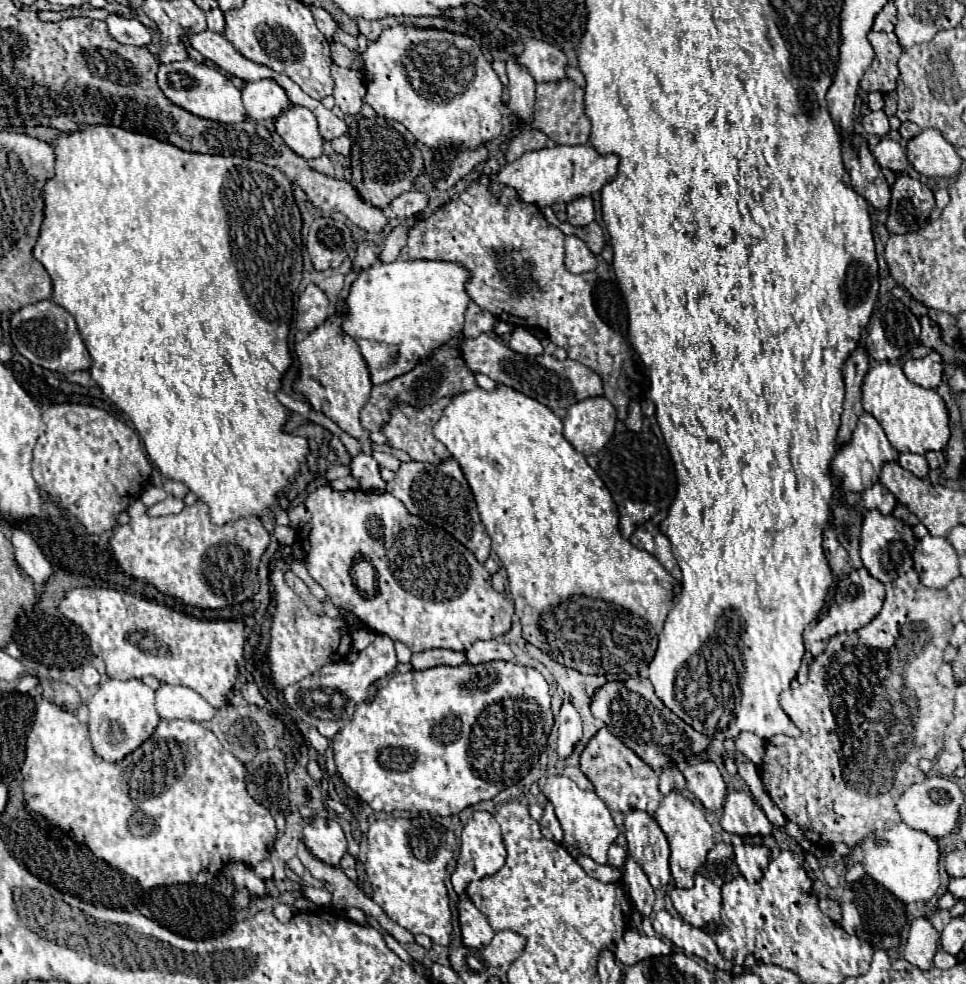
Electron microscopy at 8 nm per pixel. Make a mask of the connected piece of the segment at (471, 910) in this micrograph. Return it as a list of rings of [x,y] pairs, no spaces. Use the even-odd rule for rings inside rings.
[[[466,895],[460,897],[458,911],[460,911],[462,941],[466,941],[464,945],[474,947],[474,949],[486,947],[494,937],[494,929],[490,927],[488,919],[474,907],[474,903]]]

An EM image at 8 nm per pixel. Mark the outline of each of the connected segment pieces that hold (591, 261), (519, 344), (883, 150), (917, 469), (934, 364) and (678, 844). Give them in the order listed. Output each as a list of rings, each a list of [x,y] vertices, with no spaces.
[[[568,235],[564,241],[564,249],[564,265],[570,273],[586,273],[596,269],[596,257],[590,253],[582,239]]]
[[[516,327],[512,331],[508,345],[510,345],[510,349],[514,349],[516,353],[522,353],[522,355],[542,355],[544,353],[540,341],[524,327]]]
[[[884,137],[874,149],[872,149],[876,161],[880,167],[884,169],[890,169],[894,173],[902,173],[906,167],[908,167],[908,159],[906,159],[906,153],[904,149],[900,147],[900,143]]]
[[[902,453],[902,455],[898,457],[898,463],[900,463],[904,469],[912,471],[912,473],[914,473],[916,477],[920,477],[920,479],[928,477],[928,463],[926,463],[926,459],[924,459],[922,455]]]
[[[930,351],[922,359],[910,359],[904,363],[904,373],[910,377],[910,381],[926,387],[926,389],[936,389],[938,383],[942,381],[942,375],[946,371],[948,363],[940,357],[938,351]]]
[[[672,791],[664,797],[658,811],[654,813],[654,819],[658,821],[658,825],[662,827],[662,831],[668,837],[668,843],[670,843],[670,851],[672,851],[670,853],[670,869],[672,869],[674,885],[680,889],[690,889],[694,885],[696,871],[702,867],[708,851],[716,843],[710,823],[706,821],[704,813],[698,807],[694,807],[692,801],[688,801],[686,797],[682,797],[676,791]]]

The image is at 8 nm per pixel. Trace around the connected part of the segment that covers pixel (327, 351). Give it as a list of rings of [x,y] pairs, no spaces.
[[[350,271],[346,275],[346,285],[340,291],[336,301],[336,313],[330,319],[326,319],[320,327],[316,327],[312,333],[308,333],[306,339],[296,343],[300,377],[296,379],[294,389],[300,391],[310,401],[314,411],[324,413],[334,423],[338,423],[348,435],[360,439],[364,433],[360,425],[360,409],[366,403],[366,397],[370,397],[372,381],[358,343],[340,327],[342,321],[346,319],[346,297],[356,277],[358,277],[358,271]]]

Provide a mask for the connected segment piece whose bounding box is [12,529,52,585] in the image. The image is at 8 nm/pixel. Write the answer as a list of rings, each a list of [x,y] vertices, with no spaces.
[[[14,529],[12,545],[14,545],[14,553],[16,553],[16,561],[18,561],[20,569],[26,571],[34,579],[36,585],[44,585],[48,581],[48,577],[52,575],[52,565],[44,557],[44,553],[40,551],[40,547],[32,539],[32,535],[28,535],[26,531]]]

